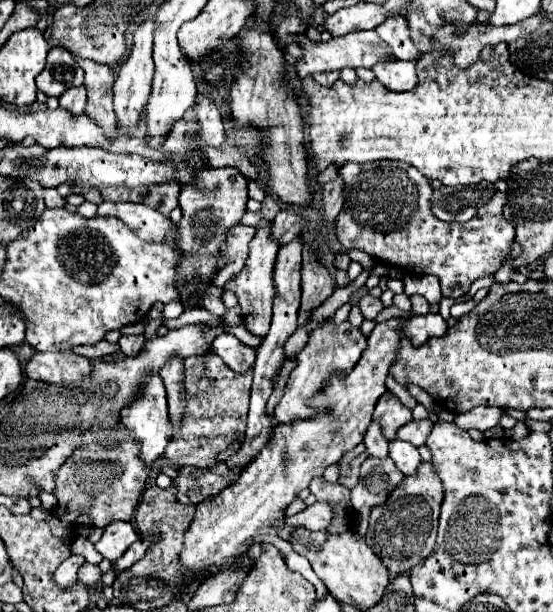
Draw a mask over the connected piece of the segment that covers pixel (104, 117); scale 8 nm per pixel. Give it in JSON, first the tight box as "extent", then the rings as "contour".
{"extent":[75,56,117,138],"contour":[[[75,56],[75,62],[83,68],[85,72],[85,82],[83,86],[87,88],[87,106],[85,112],[107,132],[107,138],[115,138],[117,134],[117,120],[113,112],[113,74],[109,66],[103,66],[93,60],[83,60],[81,56]]]}

